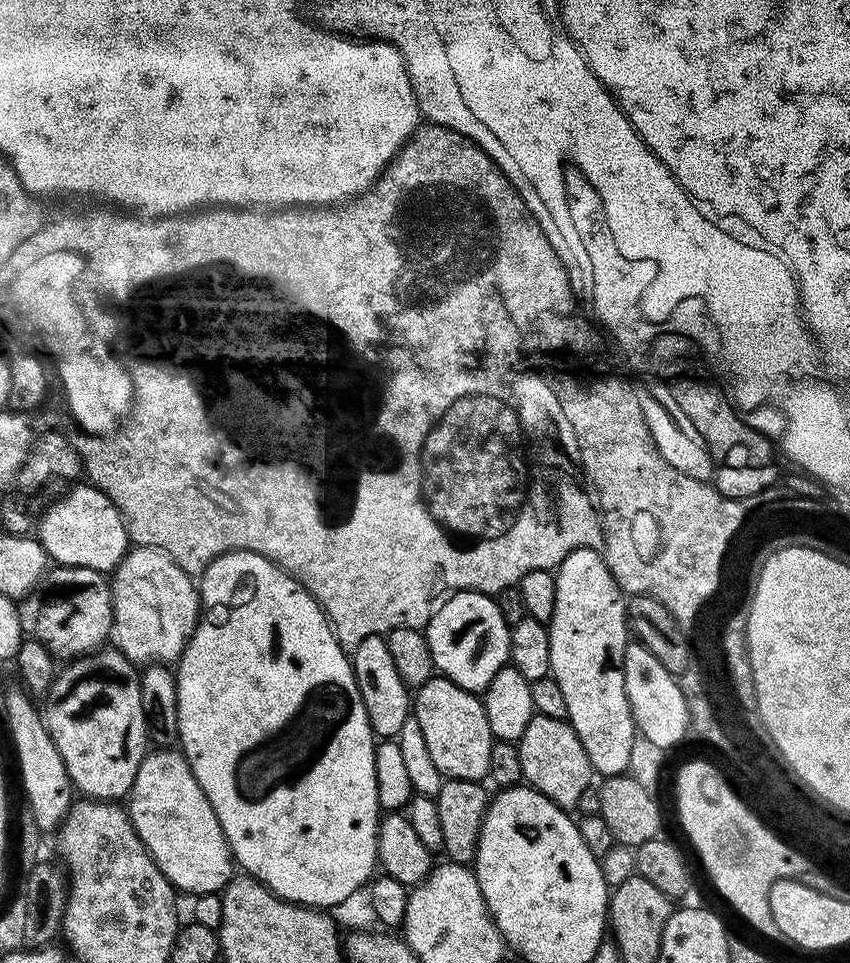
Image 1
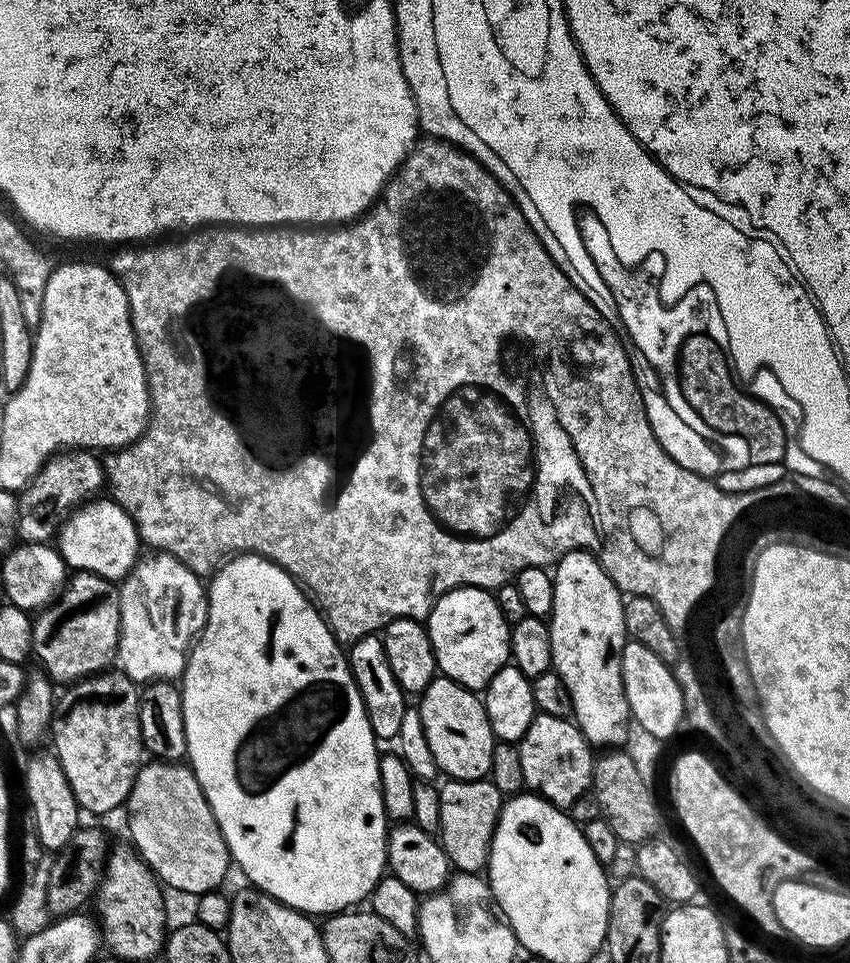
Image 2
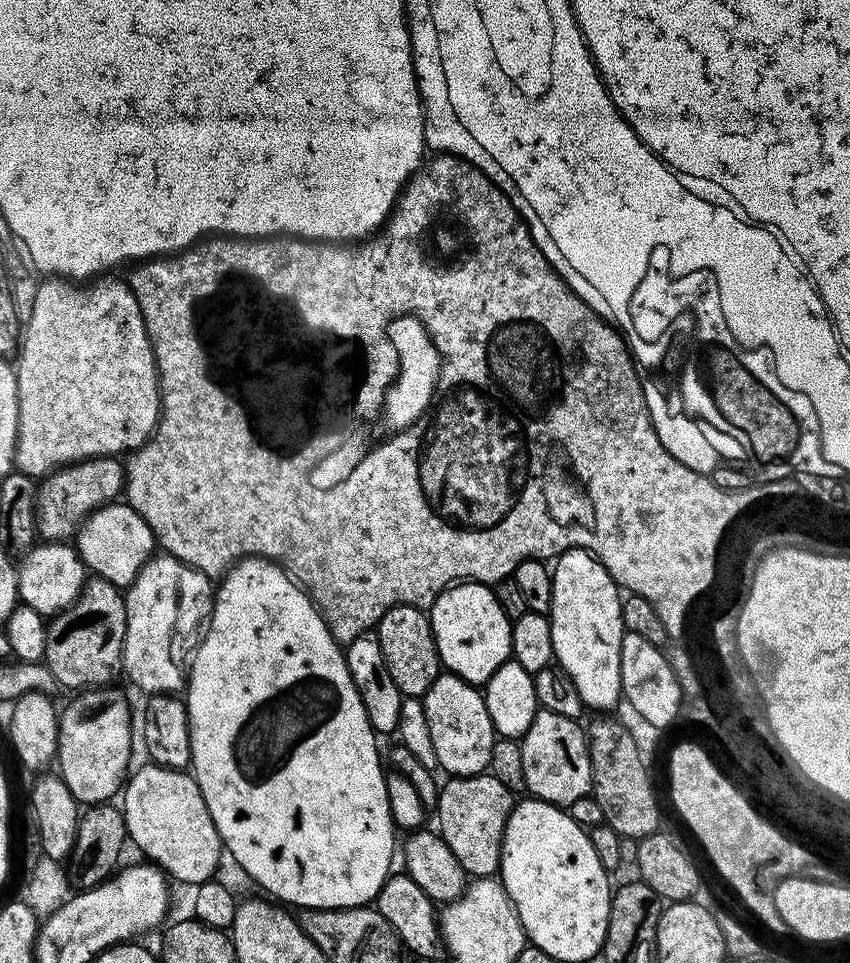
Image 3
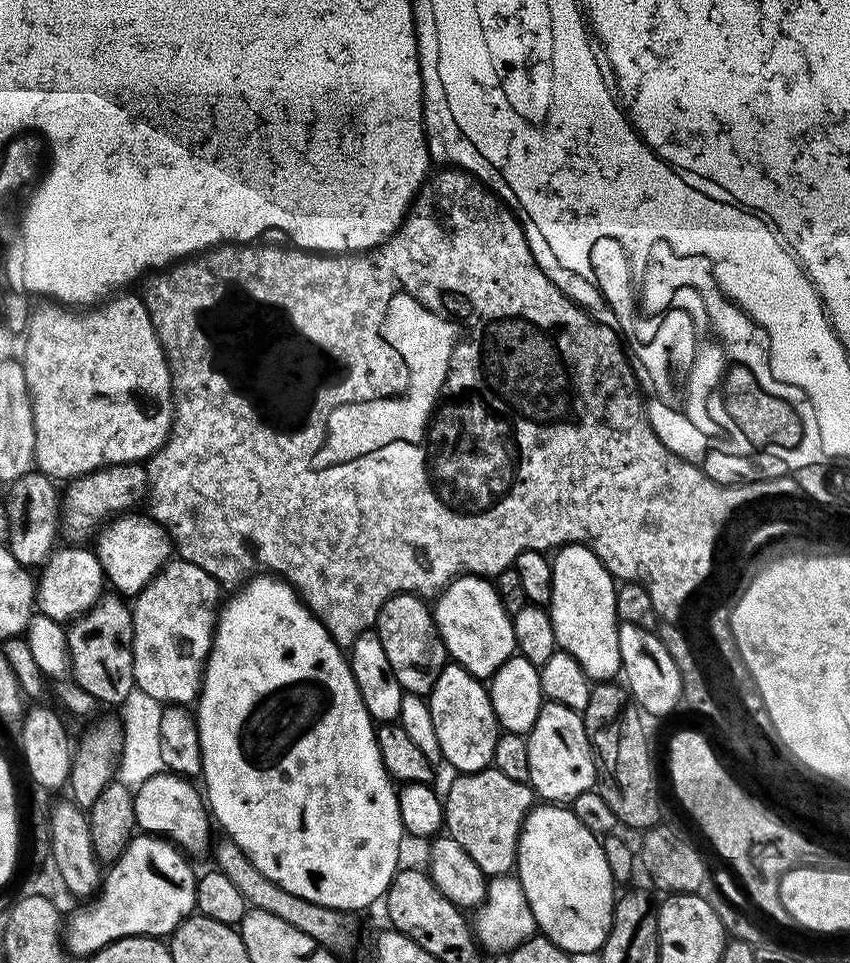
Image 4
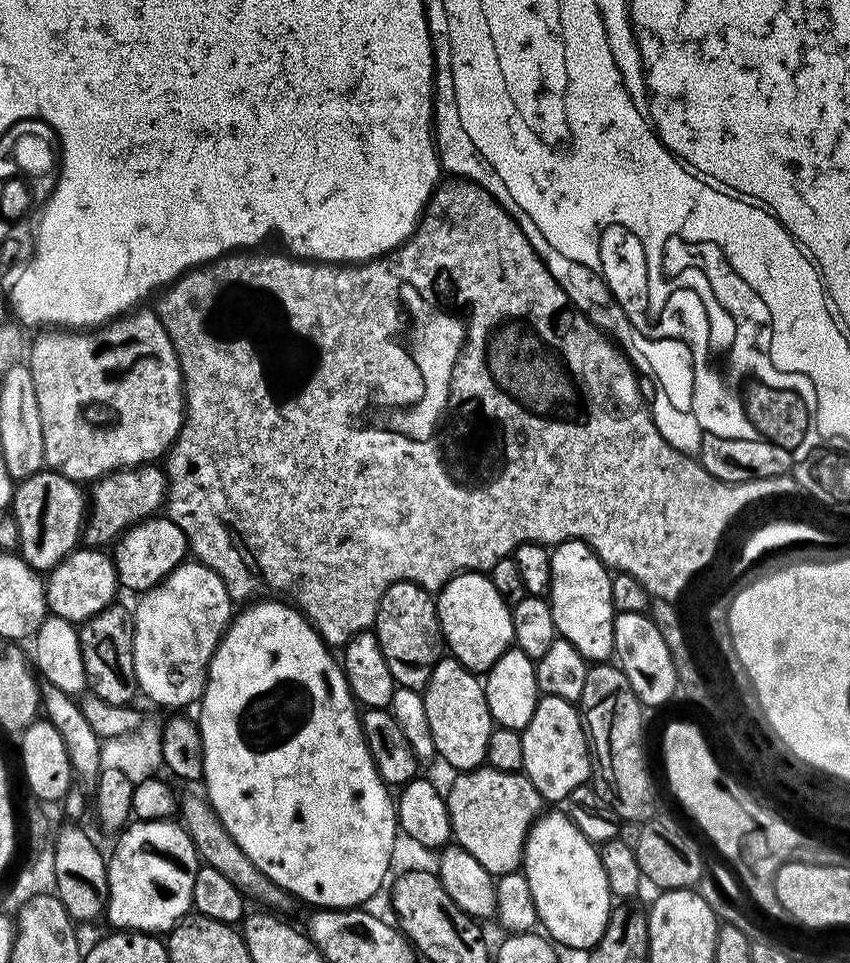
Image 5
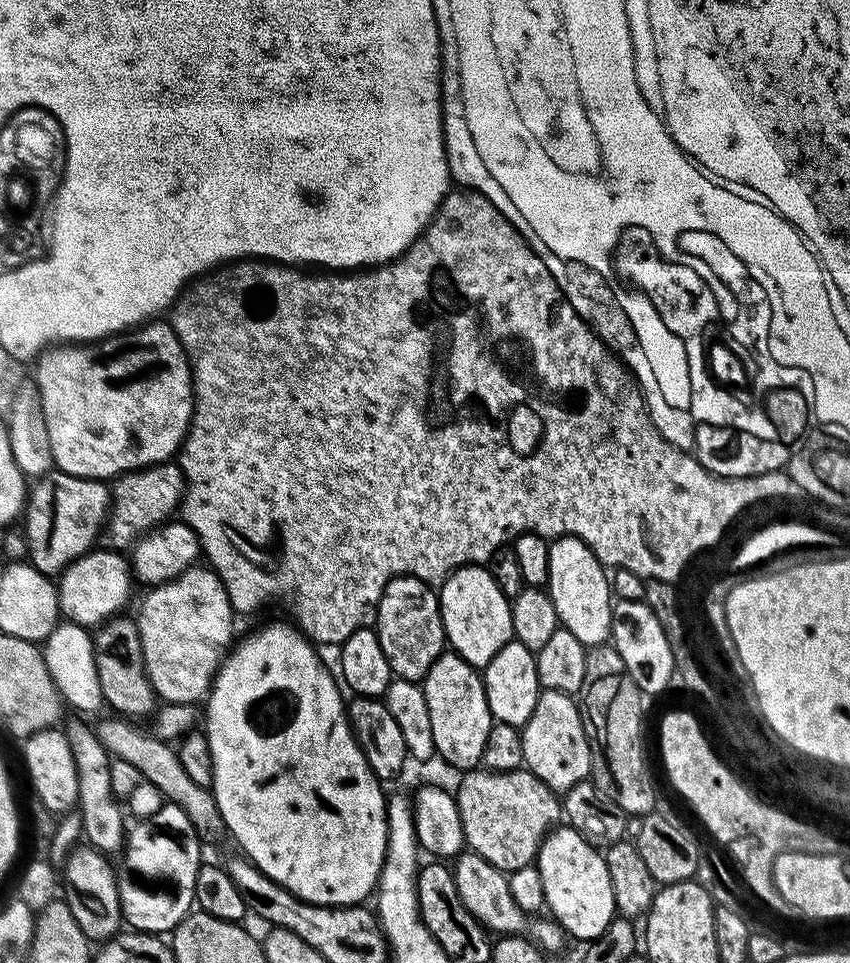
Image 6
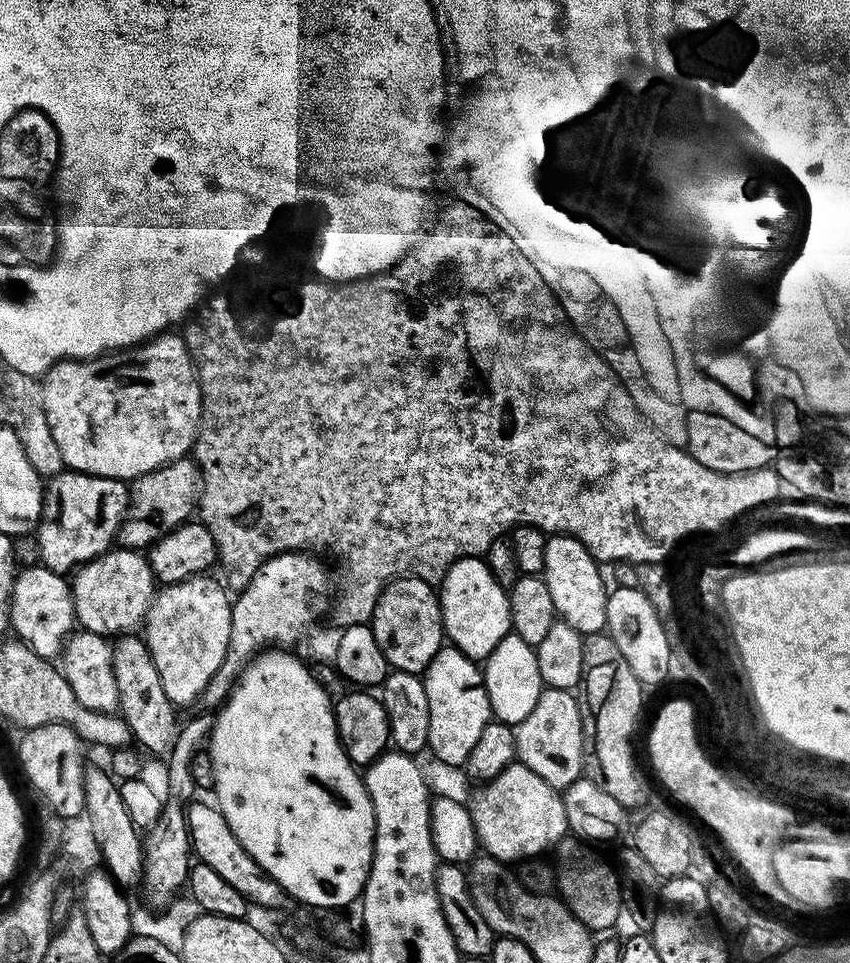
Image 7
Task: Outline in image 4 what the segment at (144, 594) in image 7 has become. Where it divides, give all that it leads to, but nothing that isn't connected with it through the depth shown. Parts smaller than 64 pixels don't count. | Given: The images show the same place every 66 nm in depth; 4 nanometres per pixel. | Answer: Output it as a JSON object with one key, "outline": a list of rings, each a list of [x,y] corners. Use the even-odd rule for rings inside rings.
{"outline":[[[60,546],[44,561],[35,586],[39,615],[48,616],[51,620],[71,622],[96,605],[96,601],[105,591],[106,577],[91,547]]]}

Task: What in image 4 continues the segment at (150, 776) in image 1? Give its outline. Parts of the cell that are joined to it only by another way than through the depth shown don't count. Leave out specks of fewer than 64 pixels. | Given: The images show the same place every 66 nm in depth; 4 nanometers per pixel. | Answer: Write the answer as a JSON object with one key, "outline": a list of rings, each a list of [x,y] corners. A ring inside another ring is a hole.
{"outline":[[[167,770],[158,773],[154,777],[147,778],[146,782],[141,784],[141,786],[137,789],[135,789],[134,795],[132,797],[133,800],[133,814],[135,816],[135,827],[139,829],[141,833],[152,833],[155,836],[160,836],[165,838],[168,841],[172,841],[176,845],[178,849],[183,850],[185,853],[192,854],[192,852],[204,852],[207,850],[209,851],[210,848],[210,840],[208,844],[208,820],[210,824],[210,812],[209,809],[206,807],[205,801],[202,799],[201,793],[198,791],[196,793],[196,788],[191,779],[175,775]]]}

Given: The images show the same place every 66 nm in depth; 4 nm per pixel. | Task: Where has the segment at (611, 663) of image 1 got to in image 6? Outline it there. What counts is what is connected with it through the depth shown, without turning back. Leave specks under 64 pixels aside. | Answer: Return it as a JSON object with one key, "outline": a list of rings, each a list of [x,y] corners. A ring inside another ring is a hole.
{"outline":[[[562,536],[549,543],[546,591],[554,602],[561,625],[570,630],[578,642],[585,646],[600,646],[603,640],[605,643],[611,637],[614,597],[609,573],[600,559],[577,536]]]}

